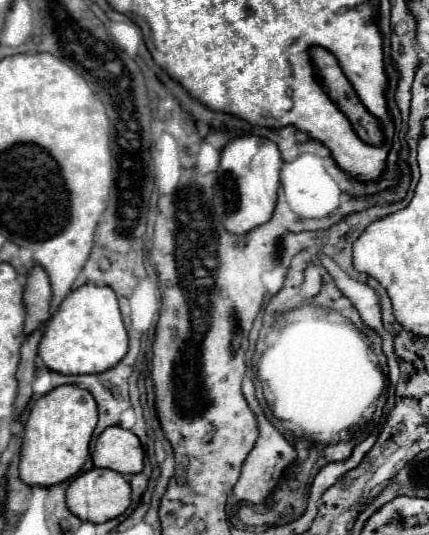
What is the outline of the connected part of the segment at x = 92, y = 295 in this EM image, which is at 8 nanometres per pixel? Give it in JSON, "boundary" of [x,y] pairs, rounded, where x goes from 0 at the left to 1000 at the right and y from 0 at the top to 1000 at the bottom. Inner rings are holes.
{"boundary":[[[196,531],[168,542],[140,579],[112,598],[89,647],[89,665],[107,688],[140,699],[224,699],[270,684],[298,658],[298,628],[275,579],[270,550],[256,535]]]}

